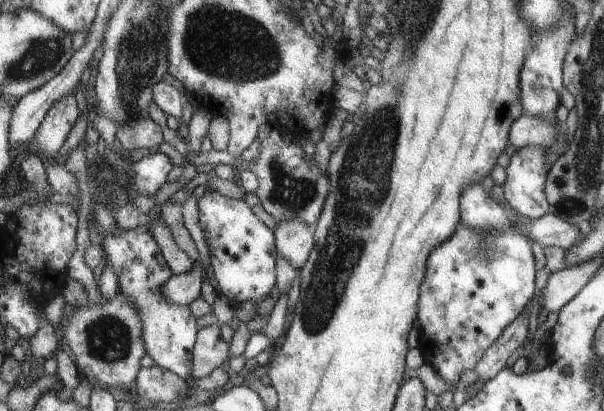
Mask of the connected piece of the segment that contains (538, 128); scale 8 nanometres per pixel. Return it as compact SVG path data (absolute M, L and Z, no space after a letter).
M519 115L508 132L509 144L516 149L527 145L551 146L556 140L561 124L544 121L529 115Z

